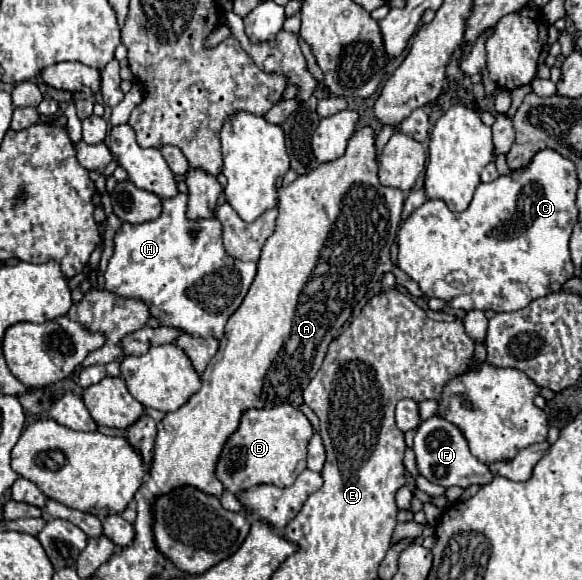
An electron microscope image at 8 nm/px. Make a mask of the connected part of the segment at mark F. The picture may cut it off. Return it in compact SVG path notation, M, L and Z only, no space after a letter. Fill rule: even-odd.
M438 414L430 416L422 422L422 426L416 430L414 438L414 454L418 470L424 478L428 478L432 484L440 484L444 488L448 486L472 486L472 484L486 484L492 480L492 474L484 462L478 462L474 454L470 454L466 438L462 438L462 430L454 426L452 422L446 422L444 418L438 418Z

